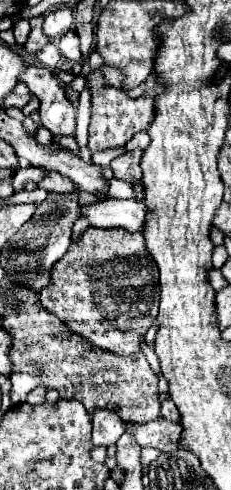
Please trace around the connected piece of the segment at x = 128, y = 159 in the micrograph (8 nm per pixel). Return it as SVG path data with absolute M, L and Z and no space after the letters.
M135 149L135 151L129 151L129 153L113 159L111 169L113 169L115 177L121 179L121 181L127 181L127 179L137 179L139 181L141 179L141 167L139 167L141 155L143 155L143 151Z

